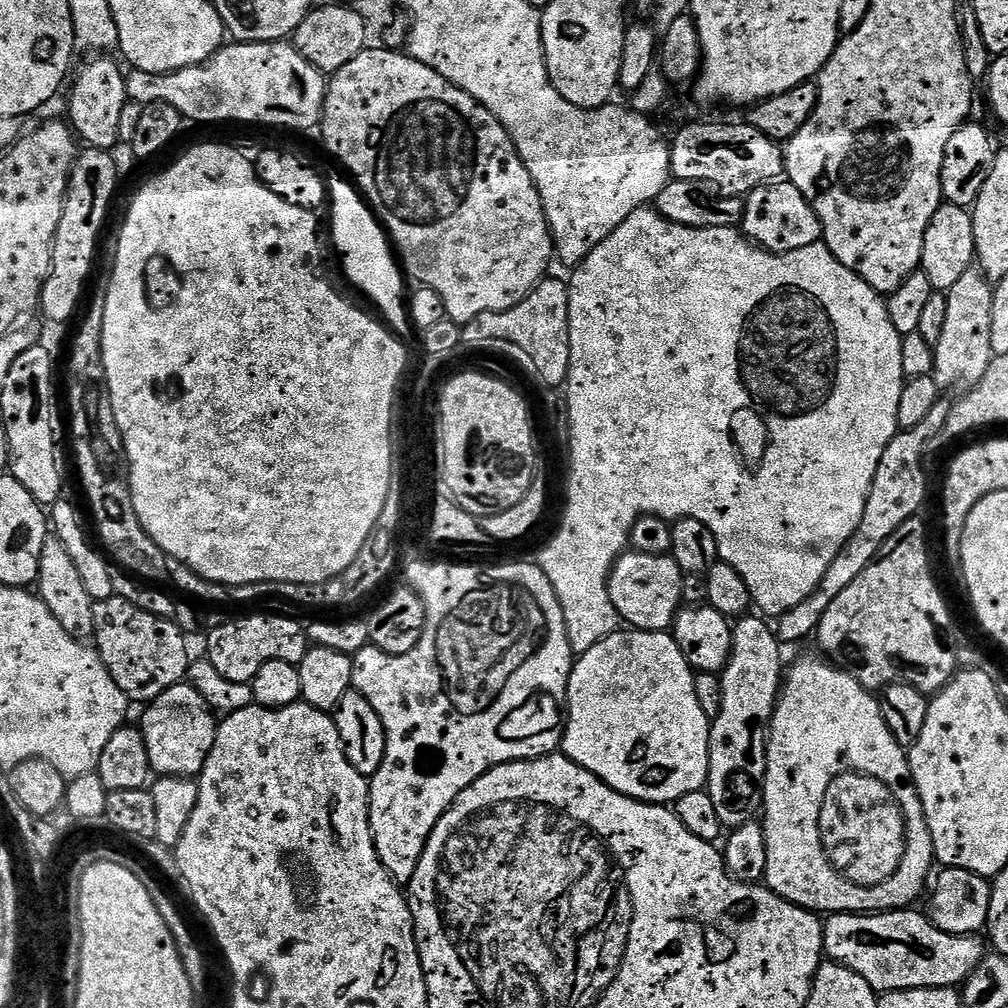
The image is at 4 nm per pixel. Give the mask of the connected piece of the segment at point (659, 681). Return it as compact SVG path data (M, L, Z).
M617 630L612 632L602 642L598 642L585 652L575 657L572 673L568 679L568 698L566 701L566 723L564 725L564 738L562 741L563 755L569 760L592 772L603 782L609 784L615 792L629 796L631 800L642 800L646 804L675 805L677 800L686 798L686 794L701 791L708 783L708 743L710 742L711 723L698 702L696 689L697 673L686 662L682 650L678 650L678 642L671 631L642 632L639 630Z

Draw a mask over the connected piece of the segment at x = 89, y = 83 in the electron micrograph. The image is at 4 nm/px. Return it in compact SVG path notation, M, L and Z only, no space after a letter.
M96 54L88 60L80 68L80 73L71 81L72 93L68 96L68 116L70 127L77 137L89 148L102 148L105 150L115 149L115 144L121 143L120 127L118 121L122 119L122 106L128 99L128 91L126 90L126 72L125 69L120 69L114 61L111 60L111 55Z

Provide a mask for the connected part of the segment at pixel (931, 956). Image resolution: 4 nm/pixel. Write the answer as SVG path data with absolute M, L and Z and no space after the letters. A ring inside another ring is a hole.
M916 910L829 915L824 920L825 957L866 978L877 994L963 985L984 959L985 941L946 934L934 927L923 911L912 911Z

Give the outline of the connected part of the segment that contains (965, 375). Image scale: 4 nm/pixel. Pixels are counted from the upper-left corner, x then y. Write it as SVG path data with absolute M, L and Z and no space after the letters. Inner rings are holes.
M973 270L962 274L954 286L946 293L946 323L942 325L942 338L934 346L934 370L941 390L948 388L973 388L986 374L986 366L992 361L990 346L990 313L994 310L992 301L993 285L984 277L984 273Z

